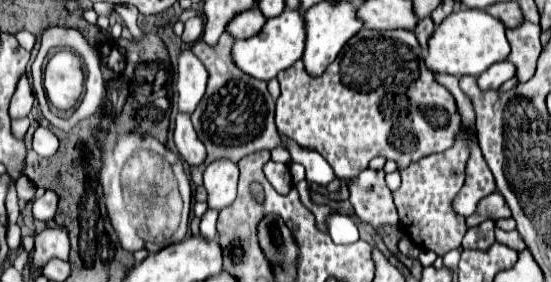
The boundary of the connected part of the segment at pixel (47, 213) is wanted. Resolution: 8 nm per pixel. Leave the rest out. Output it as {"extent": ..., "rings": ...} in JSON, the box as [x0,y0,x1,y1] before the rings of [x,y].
{"extent":[34,190,58,222],"rings":[[[46,190],[44,196],[34,200],[34,218],[36,220],[48,222],[48,220],[54,218],[56,210],[58,210],[58,196],[52,190]]]}

